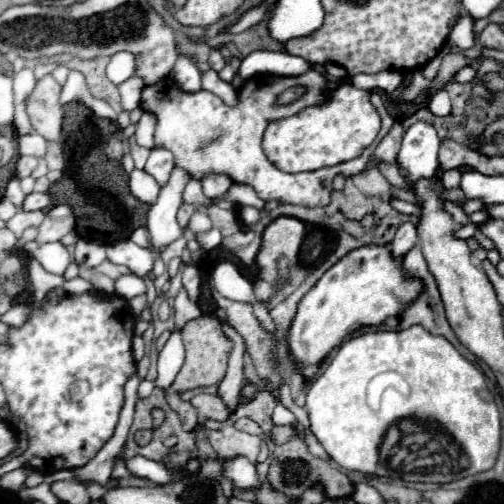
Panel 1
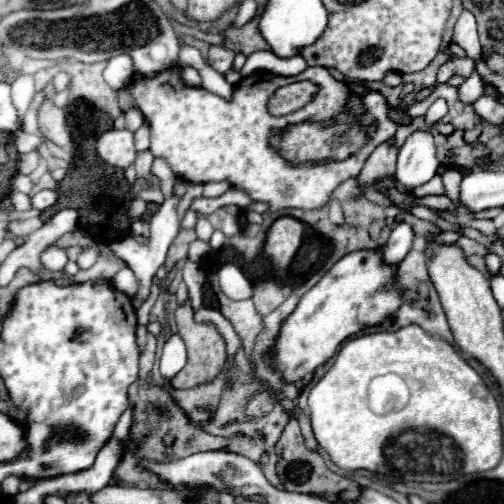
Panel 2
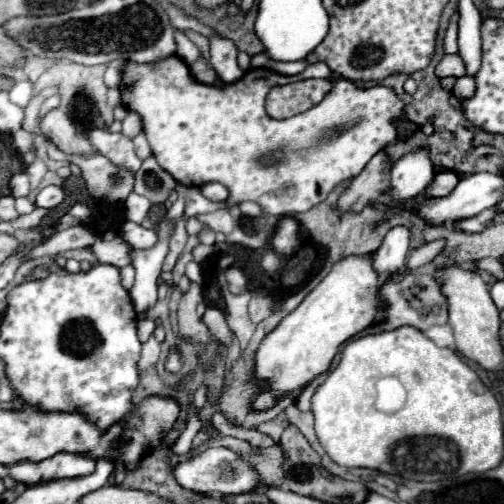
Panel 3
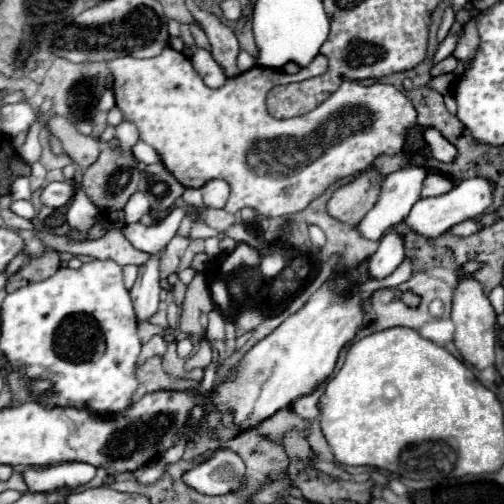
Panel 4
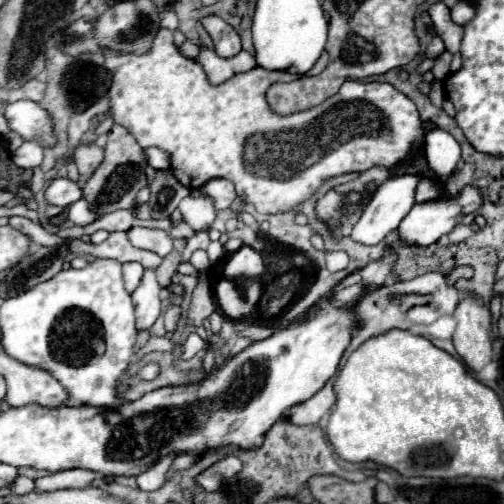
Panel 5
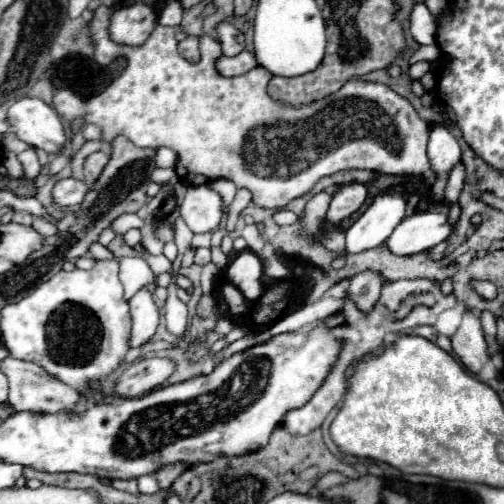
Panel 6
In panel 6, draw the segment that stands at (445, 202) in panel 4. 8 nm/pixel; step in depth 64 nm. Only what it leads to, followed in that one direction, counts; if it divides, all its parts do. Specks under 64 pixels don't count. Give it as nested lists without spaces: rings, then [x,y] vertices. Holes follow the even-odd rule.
[[[416,212],[402,220],[392,236],[384,242],[394,256],[414,256],[434,248],[450,236],[450,226],[446,222],[446,212]]]

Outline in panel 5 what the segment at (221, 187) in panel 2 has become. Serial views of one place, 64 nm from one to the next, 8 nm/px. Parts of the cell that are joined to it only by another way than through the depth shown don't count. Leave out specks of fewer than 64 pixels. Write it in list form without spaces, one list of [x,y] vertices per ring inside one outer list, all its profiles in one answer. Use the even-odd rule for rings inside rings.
[[[210,180],[202,186],[202,190],[214,198],[216,210],[226,210],[236,198],[236,188],[230,180]]]

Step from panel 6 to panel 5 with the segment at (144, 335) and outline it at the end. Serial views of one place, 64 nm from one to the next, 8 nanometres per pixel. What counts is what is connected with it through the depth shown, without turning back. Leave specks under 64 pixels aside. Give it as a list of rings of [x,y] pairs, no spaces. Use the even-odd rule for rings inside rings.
[[[146,270],[144,278],[140,282],[140,286],[134,290],[132,294],[132,304],[136,310],[136,330],[150,330],[156,322],[156,318],[160,316],[162,304],[158,298],[160,286],[156,282],[156,274],[154,270]]]

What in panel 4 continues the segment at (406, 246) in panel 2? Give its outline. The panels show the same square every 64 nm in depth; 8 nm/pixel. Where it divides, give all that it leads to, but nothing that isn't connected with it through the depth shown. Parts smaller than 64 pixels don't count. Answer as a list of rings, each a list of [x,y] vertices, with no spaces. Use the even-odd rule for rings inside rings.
[[[388,232],[380,240],[378,252],[366,262],[368,276],[374,280],[382,280],[390,276],[404,260],[404,246],[402,246],[402,236],[396,232]]]

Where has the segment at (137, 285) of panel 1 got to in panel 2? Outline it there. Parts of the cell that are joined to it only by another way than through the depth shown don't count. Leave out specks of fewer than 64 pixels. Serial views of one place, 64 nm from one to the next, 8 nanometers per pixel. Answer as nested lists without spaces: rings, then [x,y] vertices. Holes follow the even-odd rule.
[[[128,266],[122,268],[112,280],[114,280],[114,286],[118,290],[122,290],[124,294],[128,294],[128,296],[136,294],[136,276],[134,276],[134,272]]]

